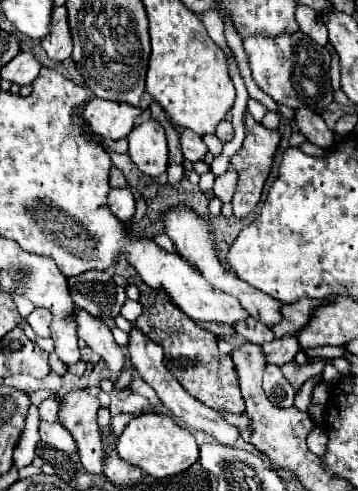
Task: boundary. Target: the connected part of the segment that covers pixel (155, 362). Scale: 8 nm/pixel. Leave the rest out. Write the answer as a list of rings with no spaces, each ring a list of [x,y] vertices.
[[[132,326],[130,334],[128,334],[128,356],[130,356],[132,366],[134,366],[134,368],[138,370],[138,374],[142,376],[142,380],[156,390],[158,398],[164,402],[166,408],[172,410],[172,414],[174,414],[176,418],[180,418],[188,428],[196,428],[196,430],[202,430],[202,432],[214,436],[220,444],[234,446],[234,442],[238,440],[240,430],[238,430],[236,426],[228,424],[224,418],[220,418],[218,412],[214,412],[212,408],[208,408],[208,406],[204,406],[202,402],[198,402],[196,398],[192,398],[192,396],[178,384],[178,380],[176,380],[176,378],[166,370],[166,366],[164,366],[164,350],[162,350],[162,346],[156,344],[156,342],[152,342],[150,338],[146,338],[146,334],[144,334],[138,326]]]

